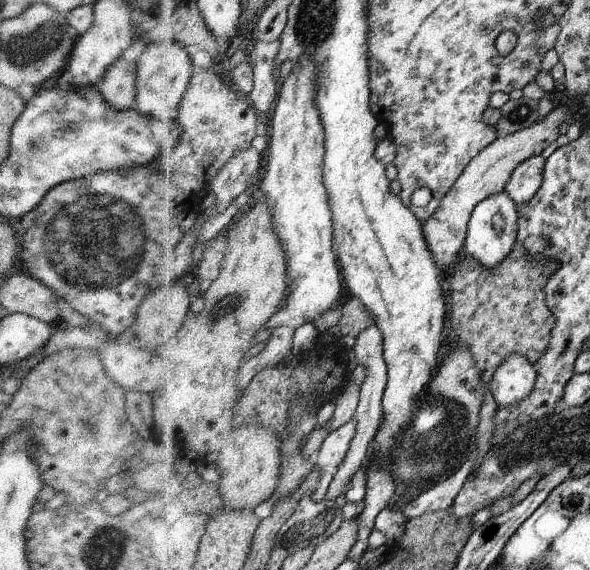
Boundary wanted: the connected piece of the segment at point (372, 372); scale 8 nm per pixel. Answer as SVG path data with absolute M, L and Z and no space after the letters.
M374 324L374 326L370 326L368 330L364 330L361 336L356 339L356 345L352 350L356 352L358 362L366 367L367 377L362 384L361 402L355 416L355 419L358 420L356 438L352 440L350 452L348 452L348 456L344 458L342 466L334 473L334 479L326 494L326 500L331 503L339 496L342 496L342 494L347 496L348 492L350 492L354 484L354 478L356 478L356 474L360 472L360 468L364 468L364 464L367 463L370 448L374 440L378 438L378 432L382 430L382 424L384 424L384 420L386 420L386 418L384 418L384 416L386 416L386 412L384 412L384 398L389 382L389 370L386 357L384 356L384 332L380 330L380 326Z

